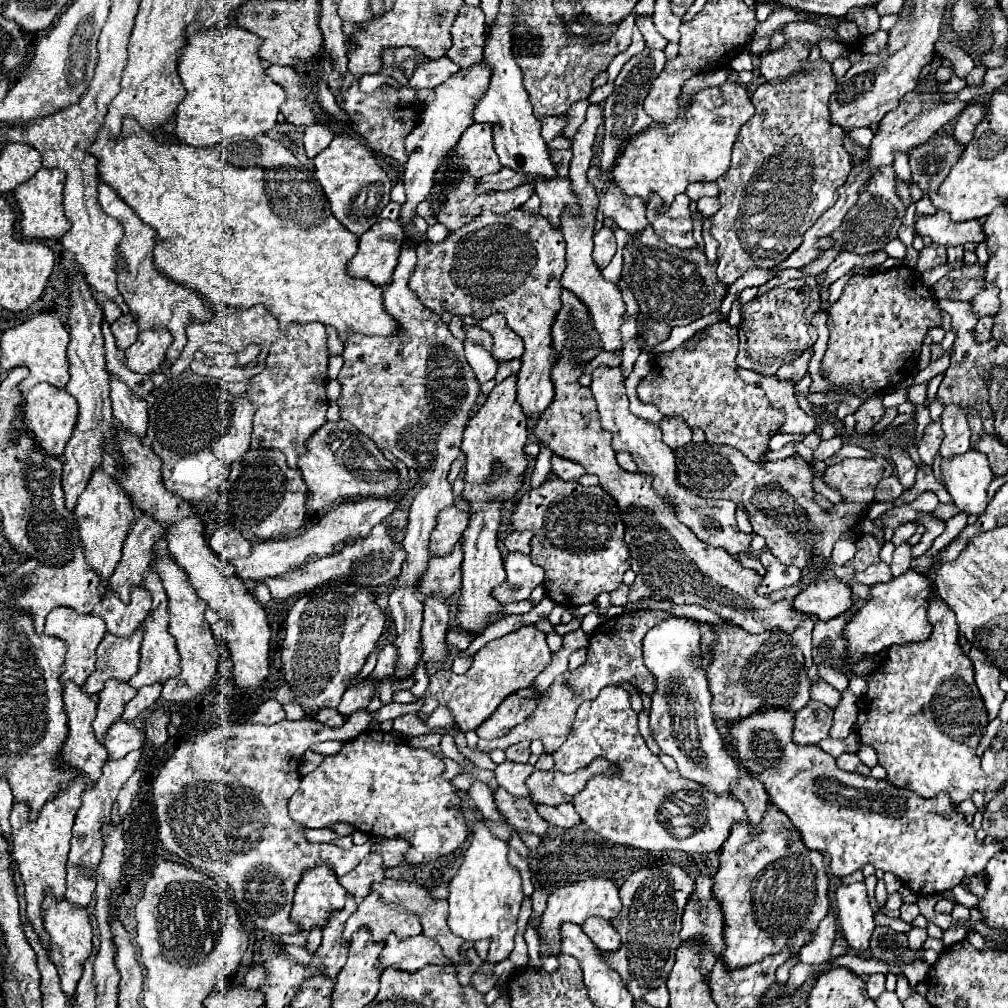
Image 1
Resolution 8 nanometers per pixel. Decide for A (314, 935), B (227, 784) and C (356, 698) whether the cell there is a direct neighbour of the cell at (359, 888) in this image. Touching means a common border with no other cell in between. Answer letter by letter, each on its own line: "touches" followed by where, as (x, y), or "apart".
A: apart
B: touches (355, 865)
C: apart

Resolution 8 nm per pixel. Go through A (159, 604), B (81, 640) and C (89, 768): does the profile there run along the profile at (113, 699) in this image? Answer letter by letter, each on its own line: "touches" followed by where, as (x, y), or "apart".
A: touches (130, 685)
B: apart
C: touches (93, 721)

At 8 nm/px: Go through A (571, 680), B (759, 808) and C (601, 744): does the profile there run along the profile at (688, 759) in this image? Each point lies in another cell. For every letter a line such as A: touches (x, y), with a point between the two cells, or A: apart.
A: touches (643, 657)
B: touches (737, 781)
C: touches (701, 785)

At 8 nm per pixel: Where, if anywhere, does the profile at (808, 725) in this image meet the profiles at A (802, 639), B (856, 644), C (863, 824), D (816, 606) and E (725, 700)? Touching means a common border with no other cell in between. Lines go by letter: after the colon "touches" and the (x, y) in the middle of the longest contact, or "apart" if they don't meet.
A: apart
B: apart
C: touches (792, 734)
D: apart
E: touches (804, 706)

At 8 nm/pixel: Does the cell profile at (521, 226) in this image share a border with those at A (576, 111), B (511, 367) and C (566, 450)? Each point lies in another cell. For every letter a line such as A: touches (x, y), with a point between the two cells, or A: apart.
A: apart
B: touches (520, 366)
C: touches (553, 352)

